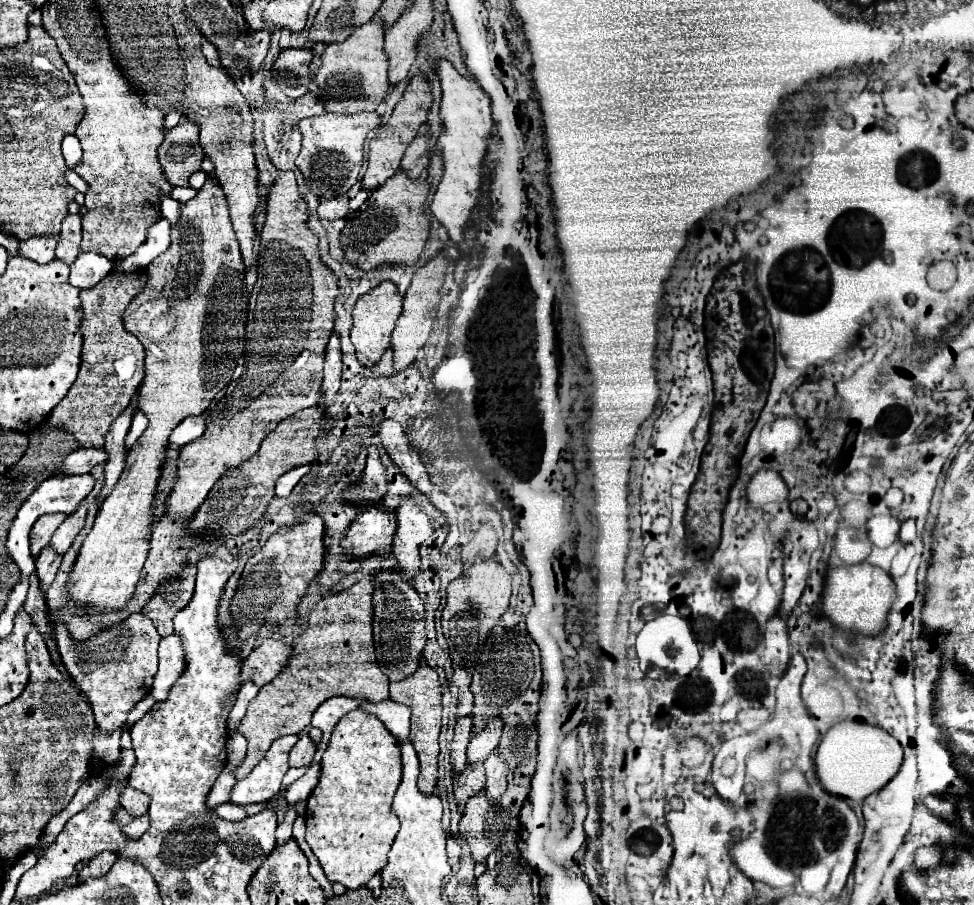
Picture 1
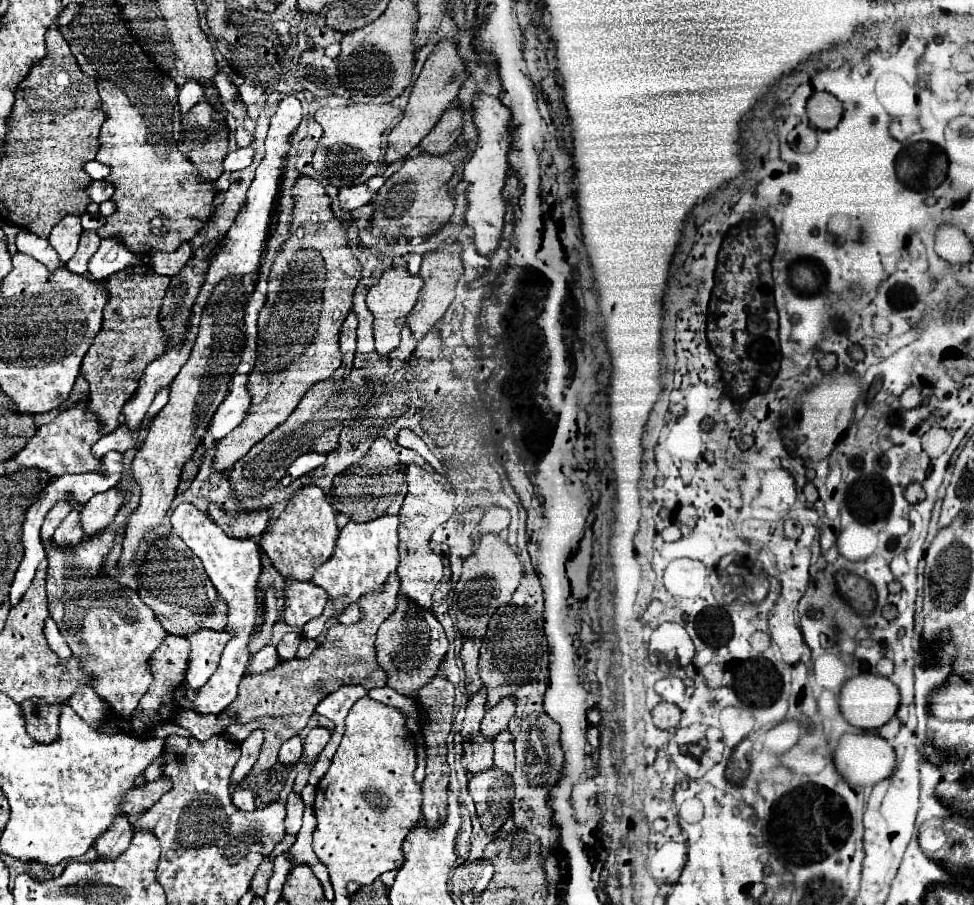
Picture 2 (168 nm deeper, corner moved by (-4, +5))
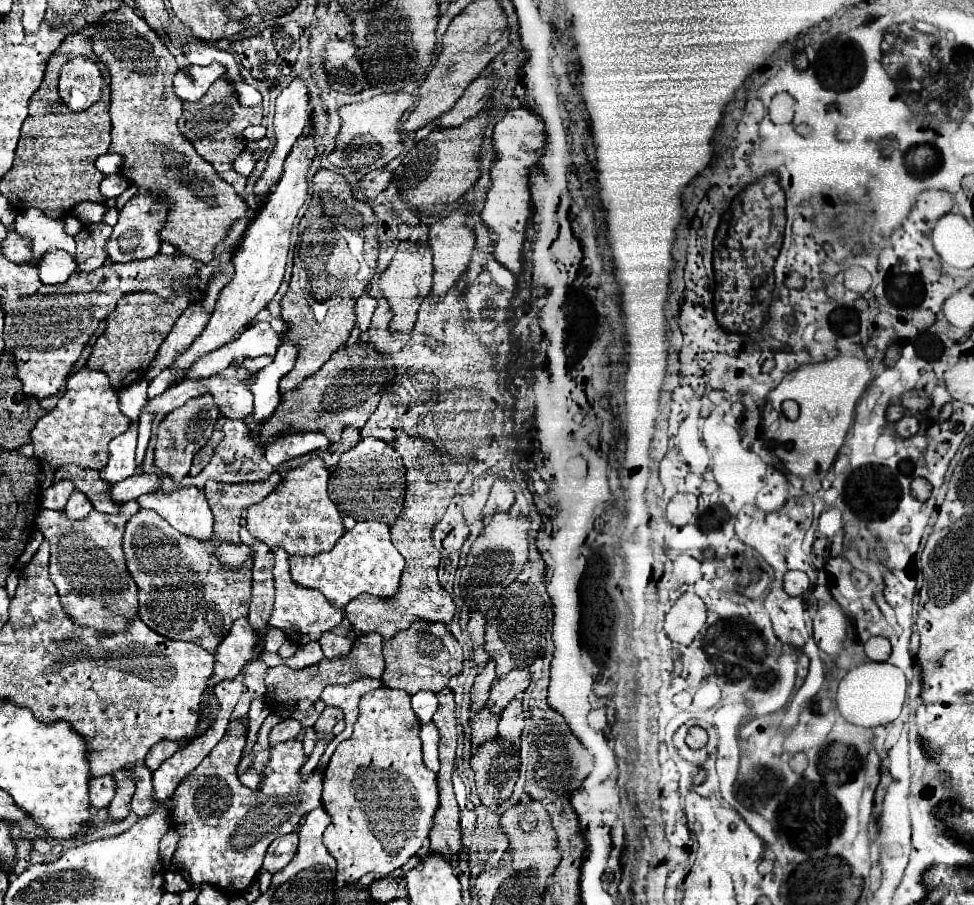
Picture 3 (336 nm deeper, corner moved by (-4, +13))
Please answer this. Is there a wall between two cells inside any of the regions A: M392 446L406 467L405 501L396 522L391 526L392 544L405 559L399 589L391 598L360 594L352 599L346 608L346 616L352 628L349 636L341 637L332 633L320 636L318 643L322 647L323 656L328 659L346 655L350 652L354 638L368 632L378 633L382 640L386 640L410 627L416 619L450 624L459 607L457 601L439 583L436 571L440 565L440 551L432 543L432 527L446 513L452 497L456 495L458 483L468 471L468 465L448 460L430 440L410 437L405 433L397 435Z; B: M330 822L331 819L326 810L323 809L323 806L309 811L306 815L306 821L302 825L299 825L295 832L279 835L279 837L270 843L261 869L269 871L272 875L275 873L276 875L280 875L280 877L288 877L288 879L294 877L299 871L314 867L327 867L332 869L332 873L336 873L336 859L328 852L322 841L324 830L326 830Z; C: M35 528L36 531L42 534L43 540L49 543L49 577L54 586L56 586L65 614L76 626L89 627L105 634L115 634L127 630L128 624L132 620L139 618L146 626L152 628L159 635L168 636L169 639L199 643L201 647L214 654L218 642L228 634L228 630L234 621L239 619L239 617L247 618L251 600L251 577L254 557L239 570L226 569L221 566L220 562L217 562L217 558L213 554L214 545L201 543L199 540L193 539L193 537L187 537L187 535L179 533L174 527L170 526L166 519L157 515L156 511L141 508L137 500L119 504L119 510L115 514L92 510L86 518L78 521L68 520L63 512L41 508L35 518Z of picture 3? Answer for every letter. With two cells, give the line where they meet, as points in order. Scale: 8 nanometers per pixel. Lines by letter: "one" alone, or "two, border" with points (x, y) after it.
A: one
B: two, border (296, 830), (298, 844), (295, 852), (290, 860), (275, 873)
C: two, border (140, 507), (125, 523), (122, 536), (122, 551), (126, 567), (137, 586), (139, 617)

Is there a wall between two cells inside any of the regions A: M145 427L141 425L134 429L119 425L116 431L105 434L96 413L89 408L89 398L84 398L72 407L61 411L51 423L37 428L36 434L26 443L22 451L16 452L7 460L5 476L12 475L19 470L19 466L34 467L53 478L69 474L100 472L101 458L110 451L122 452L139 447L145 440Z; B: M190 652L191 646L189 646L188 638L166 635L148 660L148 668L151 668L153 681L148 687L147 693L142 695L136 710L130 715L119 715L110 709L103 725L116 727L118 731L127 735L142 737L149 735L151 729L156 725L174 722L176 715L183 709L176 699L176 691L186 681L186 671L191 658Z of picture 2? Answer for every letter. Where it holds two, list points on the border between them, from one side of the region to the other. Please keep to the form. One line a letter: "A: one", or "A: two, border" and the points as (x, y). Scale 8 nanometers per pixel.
A: two, border (105, 434), (90, 449), (96, 457), (100, 458)
B: one

